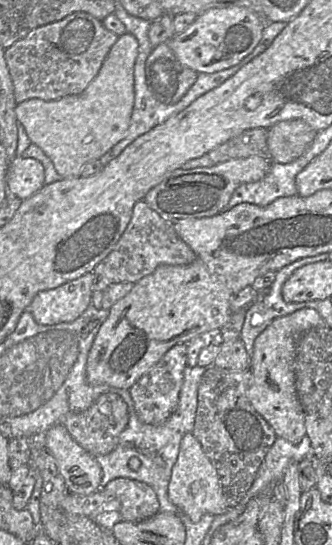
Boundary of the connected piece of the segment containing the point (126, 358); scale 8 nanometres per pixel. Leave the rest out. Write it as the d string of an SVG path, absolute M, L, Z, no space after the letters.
M200 259L188 265L159 265L154 272L134 284L132 290L110 309L101 325L86 363L86 378L92 385L106 384L129 390L164 354L177 344L187 344L198 336L219 338L219 331L229 321L233 293L224 281L212 273Z

